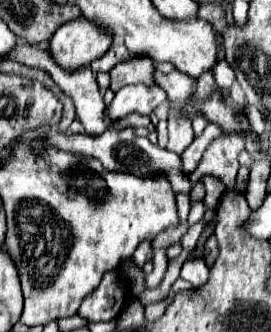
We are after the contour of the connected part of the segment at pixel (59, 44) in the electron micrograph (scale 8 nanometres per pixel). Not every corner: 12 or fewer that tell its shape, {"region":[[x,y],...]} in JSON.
{"region":[[79,17],[55,31],[49,51],[63,69],[103,57],[111,33]]}

